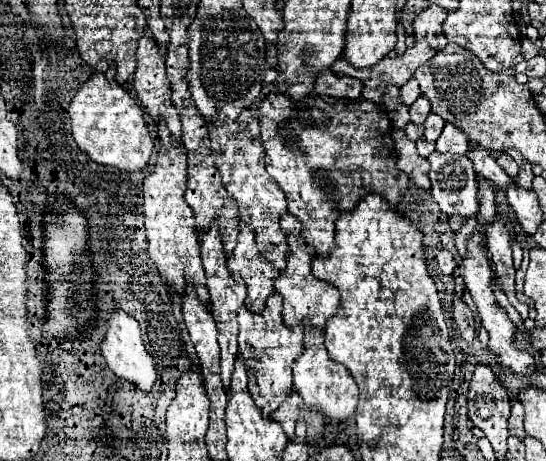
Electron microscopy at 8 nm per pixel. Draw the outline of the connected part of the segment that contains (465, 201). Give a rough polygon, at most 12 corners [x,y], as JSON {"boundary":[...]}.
{"boundary":[[433,153],[431,193],[447,215],[475,217],[477,173],[465,155]]}

